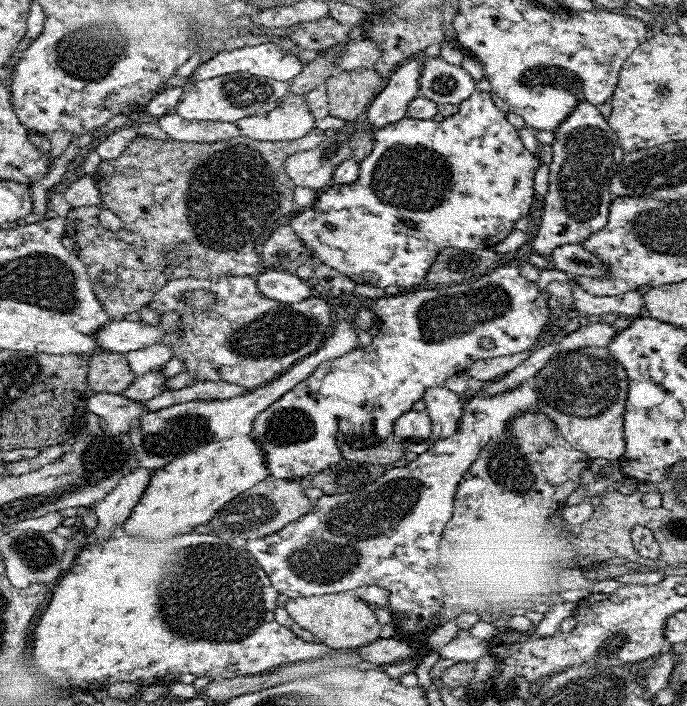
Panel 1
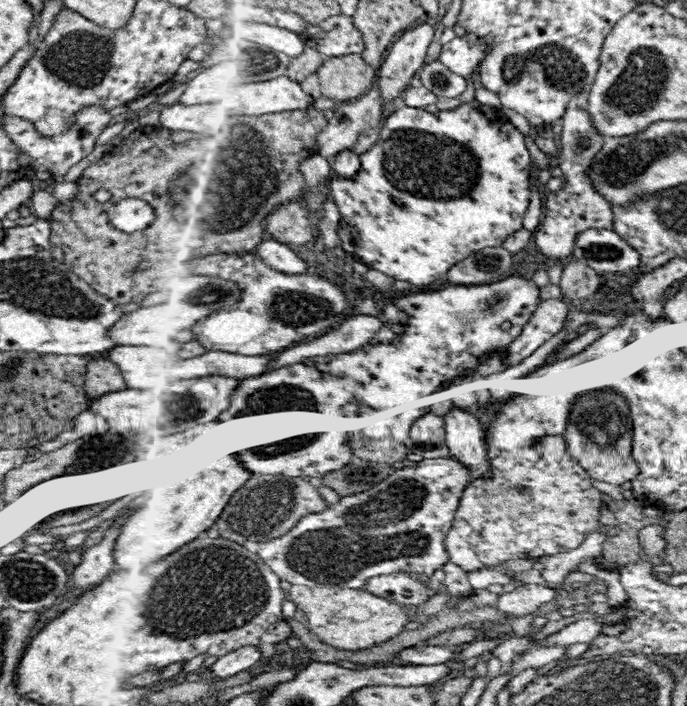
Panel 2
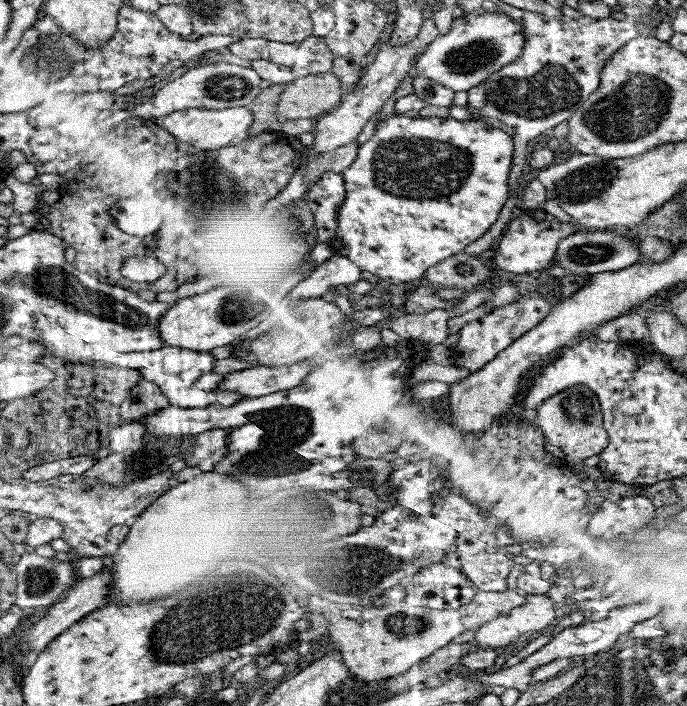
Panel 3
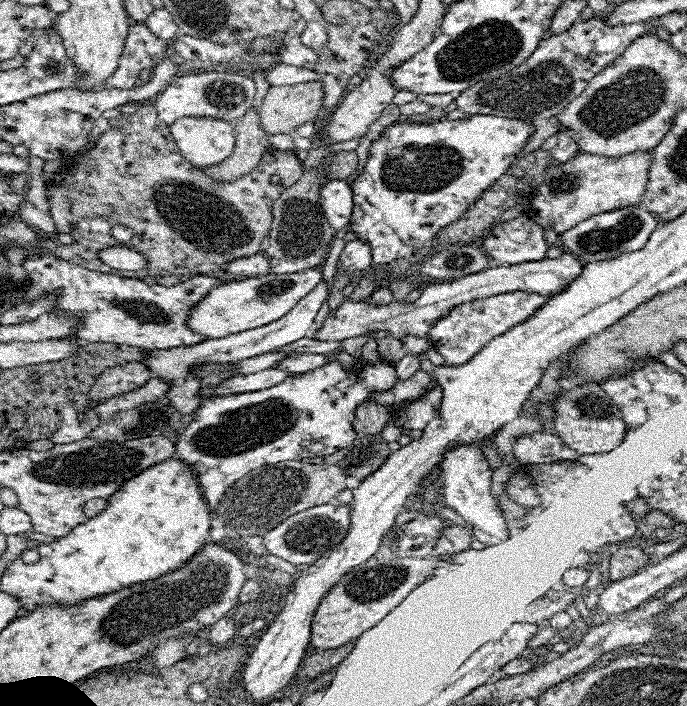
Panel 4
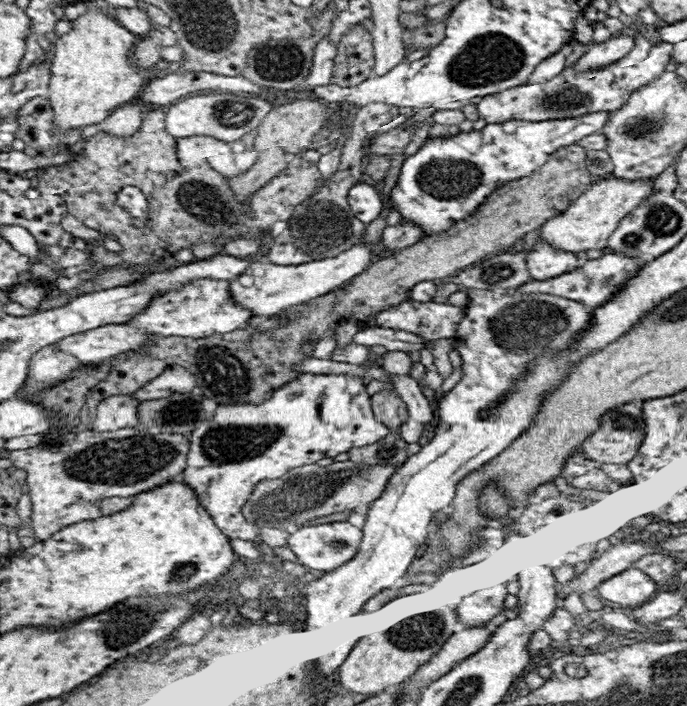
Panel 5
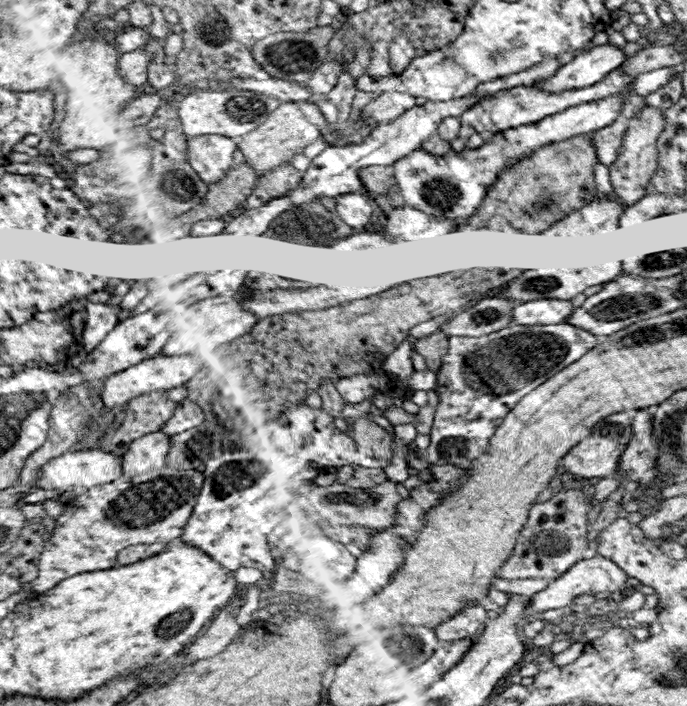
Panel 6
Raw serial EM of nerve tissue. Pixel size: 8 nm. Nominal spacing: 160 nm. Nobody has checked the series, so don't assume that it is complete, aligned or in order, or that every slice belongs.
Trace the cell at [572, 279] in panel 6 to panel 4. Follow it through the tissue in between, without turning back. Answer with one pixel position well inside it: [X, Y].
[585, 186]

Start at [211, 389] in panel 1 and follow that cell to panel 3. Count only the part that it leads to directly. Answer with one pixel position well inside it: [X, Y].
[257, 382]

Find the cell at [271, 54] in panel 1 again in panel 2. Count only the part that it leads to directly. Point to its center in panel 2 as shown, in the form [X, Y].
[280, 39]

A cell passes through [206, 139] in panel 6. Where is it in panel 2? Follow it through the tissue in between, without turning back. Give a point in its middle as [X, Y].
[279, 95]

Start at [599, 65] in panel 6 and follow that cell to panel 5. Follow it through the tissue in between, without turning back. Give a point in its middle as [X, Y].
[600, 55]

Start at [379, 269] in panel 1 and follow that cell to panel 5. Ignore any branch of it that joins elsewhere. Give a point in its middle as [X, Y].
[441, 182]

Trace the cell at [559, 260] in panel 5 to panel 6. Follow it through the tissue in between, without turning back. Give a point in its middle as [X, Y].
[539, 312]

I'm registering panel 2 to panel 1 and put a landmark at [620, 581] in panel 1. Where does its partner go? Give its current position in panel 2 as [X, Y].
[637, 591]

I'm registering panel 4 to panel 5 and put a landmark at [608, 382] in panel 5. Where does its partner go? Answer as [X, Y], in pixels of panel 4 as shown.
[586, 374]

